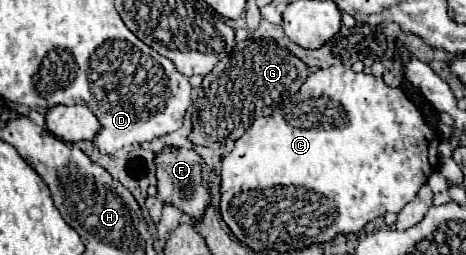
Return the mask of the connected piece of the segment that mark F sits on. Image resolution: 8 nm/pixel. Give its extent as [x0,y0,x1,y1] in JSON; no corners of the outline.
[155,147,211,225]

